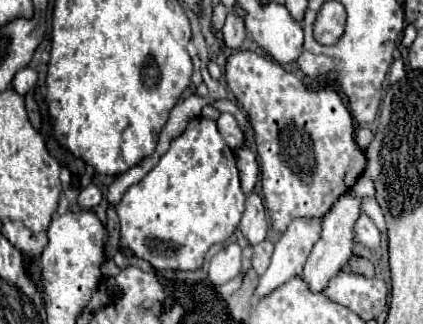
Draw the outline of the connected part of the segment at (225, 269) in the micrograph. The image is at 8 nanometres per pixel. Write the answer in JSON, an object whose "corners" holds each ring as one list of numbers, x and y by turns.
{"corners":[[230,243,212,257,208,269,208,281,214,287,220,287,230,279,234,279,240,273,240,267,242,267,242,249,238,243]]}

